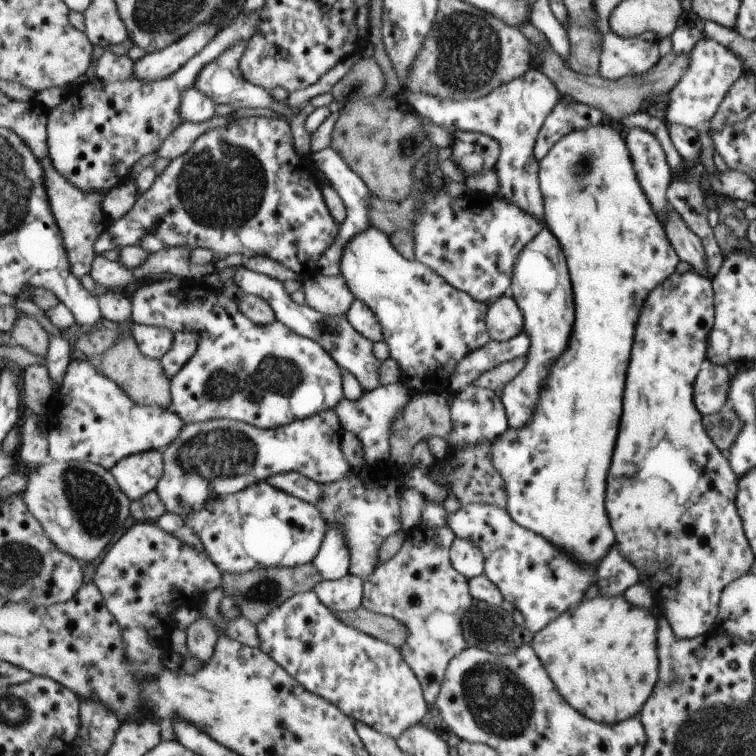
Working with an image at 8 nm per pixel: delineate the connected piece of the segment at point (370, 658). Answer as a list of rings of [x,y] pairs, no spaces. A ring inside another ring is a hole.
[[[315,591],[299,593],[288,598],[286,603],[276,607],[257,628],[264,652],[283,665],[307,690],[338,705],[347,716],[360,720],[369,728],[396,740],[426,716],[428,706],[422,698],[422,682],[407,664],[402,650],[344,624],[338,614],[324,604]]]

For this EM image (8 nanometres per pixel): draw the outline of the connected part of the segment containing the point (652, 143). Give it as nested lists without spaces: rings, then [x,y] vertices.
[[[632,128],[628,132],[627,146],[638,183],[663,224],[667,212],[672,209],[666,194],[674,178],[666,163],[664,150],[654,135],[638,128]]]

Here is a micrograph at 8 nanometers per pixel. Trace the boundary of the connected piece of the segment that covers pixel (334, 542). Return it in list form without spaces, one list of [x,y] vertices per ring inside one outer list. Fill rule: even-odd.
[[[332,525],[329,528],[323,551],[314,564],[327,580],[339,580],[350,573],[351,553],[342,527]]]

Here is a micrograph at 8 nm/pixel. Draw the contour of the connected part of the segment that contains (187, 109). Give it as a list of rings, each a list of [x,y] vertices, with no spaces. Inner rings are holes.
[[[195,87],[184,94],[180,113],[183,122],[206,123],[218,115],[217,108],[218,104],[210,96]]]

